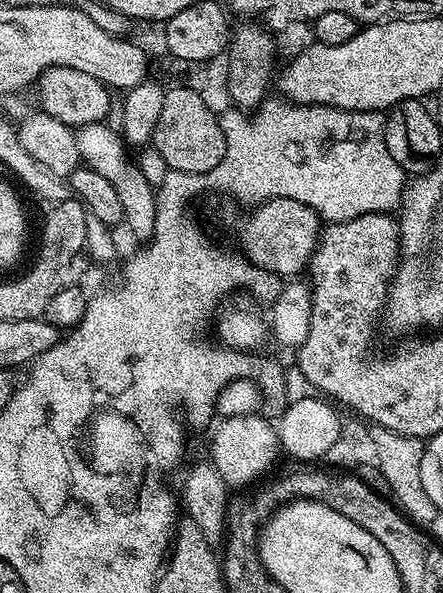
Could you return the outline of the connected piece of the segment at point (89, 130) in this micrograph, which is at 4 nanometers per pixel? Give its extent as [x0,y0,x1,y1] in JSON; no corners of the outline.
[76,123,158,242]

